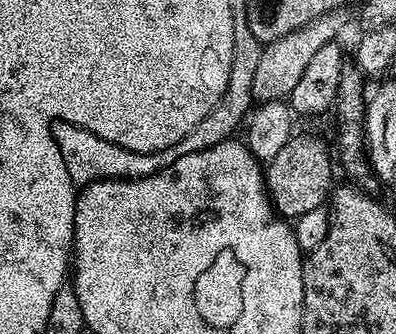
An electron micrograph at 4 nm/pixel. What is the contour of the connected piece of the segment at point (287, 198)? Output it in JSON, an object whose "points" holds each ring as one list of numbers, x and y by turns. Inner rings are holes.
{"points":[[297,133,293,138,290,139,284,147,278,151,278,156,274,156,266,164,266,182,270,187,271,197,274,199,275,209,278,211,279,217,285,220,295,220,302,216,302,212,310,212,313,208,318,208,319,206,324,206,325,203,329,201,330,195,334,189,334,181,332,182,332,162,334,166,334,158,328,155,328,146,320,138,311,138,308,134]]}

